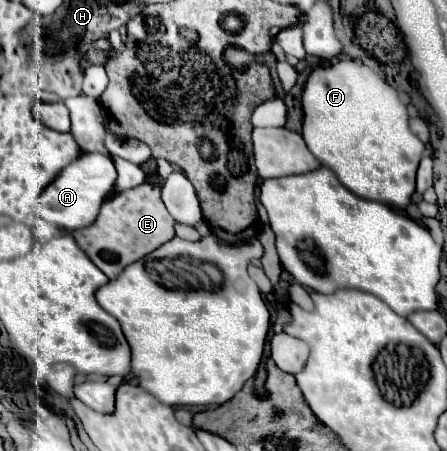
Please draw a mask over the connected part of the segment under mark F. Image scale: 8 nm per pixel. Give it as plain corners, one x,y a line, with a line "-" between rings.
338,61
312,71
304,87
302,109
302,137
308,149
338,175
346,189
394,209
408,207
424,143
410,131
406,105
390,85
366,65

